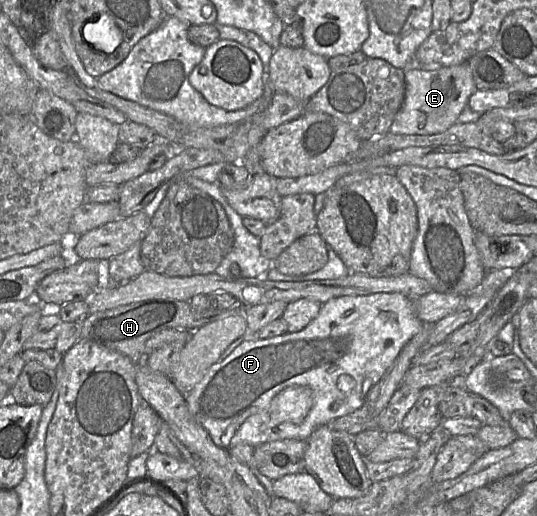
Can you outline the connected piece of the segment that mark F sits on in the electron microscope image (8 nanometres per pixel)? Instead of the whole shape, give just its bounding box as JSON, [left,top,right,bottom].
[186,293,424,451]

